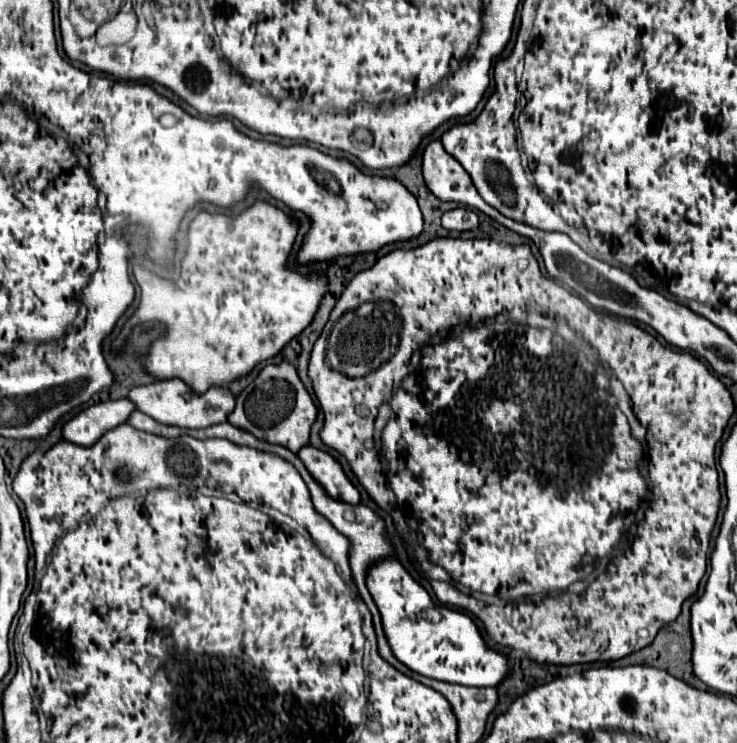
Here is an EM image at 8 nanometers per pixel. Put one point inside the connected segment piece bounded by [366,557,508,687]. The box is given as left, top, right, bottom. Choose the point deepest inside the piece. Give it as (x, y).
(451, 650)

